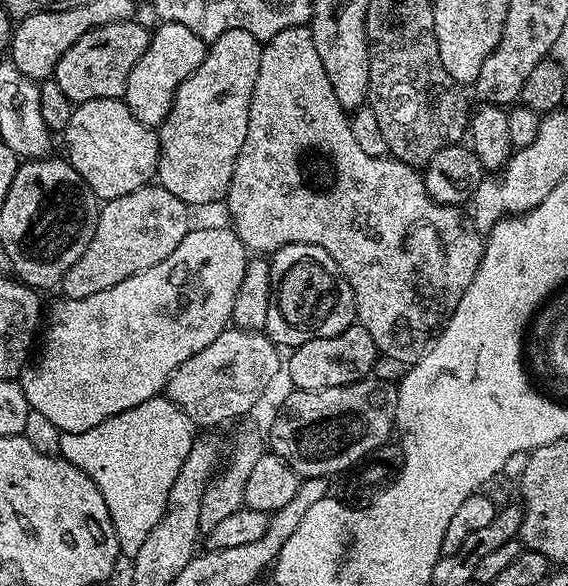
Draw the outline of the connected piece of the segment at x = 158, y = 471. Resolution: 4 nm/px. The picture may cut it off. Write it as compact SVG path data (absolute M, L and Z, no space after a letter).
M160 394L154 396L152 400L141 402L141 406L133 406L113 418L105 418L105 422L93 426L93 430L60 432L58 455L69 461L73 466L80 468L85 474L89 474L89 478L93 478L97 490L101 490L101 498L105 498L105 506L109 506L109 518L113 518L113 526L117 530L120 553L124 557L133 558L137 554L137 550L141 550L141 542L145 542L145 538L149 538L149 530L153 530L153 526L157 526L157 522L161 522L163 512L167 509L169 490L173 490L173 482L177 482L177 478L181 474L181 466L185 466L185 458L189 458L189 450L196 439L197 425L189 418L189 414L185 414L185 410L178 408L172 400L167 399L166 395Z

